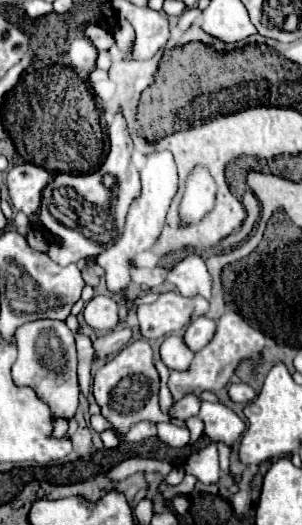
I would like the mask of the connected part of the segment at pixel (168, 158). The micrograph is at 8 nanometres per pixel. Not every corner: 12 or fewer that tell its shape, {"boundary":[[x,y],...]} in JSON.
{"boundary":[[172,154],[148,156],[124,234],[96,256],[108,292],[132,286],[138,252],[162,234],[178,192]]}

